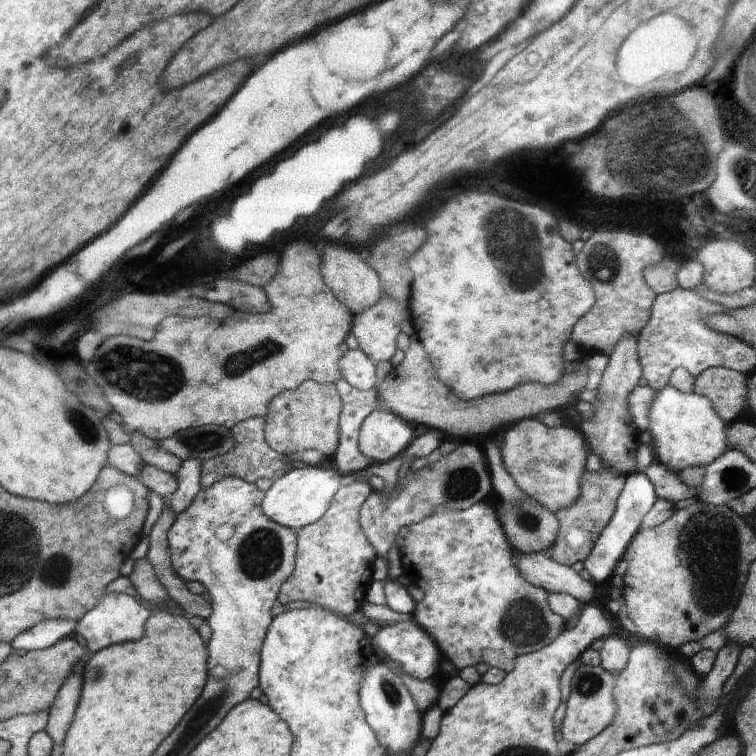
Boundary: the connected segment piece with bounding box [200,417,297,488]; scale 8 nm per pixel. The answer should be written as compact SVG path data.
M265 417L250 418L250 420L242 422L242 424L233 425L231 434L232 438L234 438L234 448L216 458L209 458L201 463L201 488L208 488L212 484L217 483L218 480L225 479L228 476L255 483L260 478L274 480L281 474L290 471L292 469L290 460L297 455L285 455L272 448L265 440L265 426Z

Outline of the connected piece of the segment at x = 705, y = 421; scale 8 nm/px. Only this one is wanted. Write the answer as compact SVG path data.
M670 386L656 390L657 398L653 402L652 426L647 430L653 438L658 460L673 473L680 474L686 468L706 468L726 452L726 424L721 415L712 408L712 402L706 396L694 392L678 392Z

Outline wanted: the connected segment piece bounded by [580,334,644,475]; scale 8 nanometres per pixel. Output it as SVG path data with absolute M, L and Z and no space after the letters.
M626 335L609 355L609 362L598 386L598 392L601 395L593 406L594 416L582 419L580 424L581 431L586 436L586 442L590 444L591 453L598 456L601 465L618 468L626 475L636 471L636 448L639 445L636 444L636 437L640 430L630 418L628 404L630 392L637 387L640 378L644 375L638 356L638 335Z

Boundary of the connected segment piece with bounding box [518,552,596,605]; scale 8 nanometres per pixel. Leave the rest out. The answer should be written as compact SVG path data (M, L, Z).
M547 552L520 553L518 568L530 584L545 588L549 593L568 594L582 605L594 600L594 581L584 580L572 567L554 562Z

